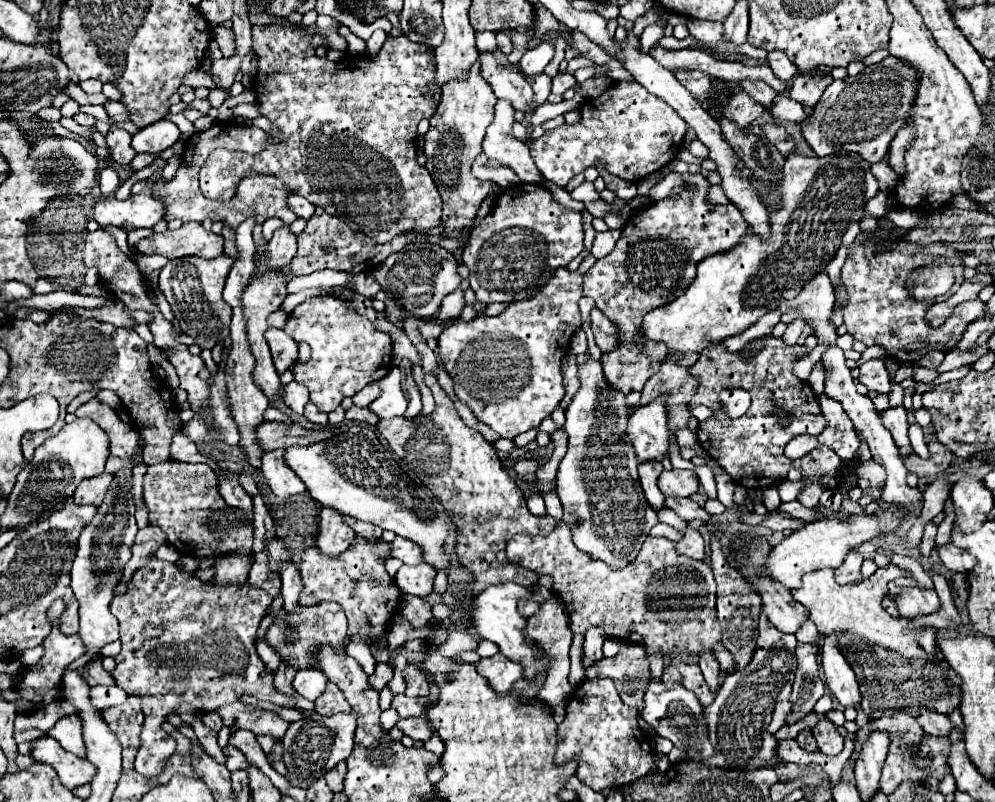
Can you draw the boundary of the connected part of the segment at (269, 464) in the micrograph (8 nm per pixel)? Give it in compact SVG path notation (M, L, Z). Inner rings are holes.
M284 449L264 451L262 453L262 473L272 489L272 493L280 499L288 499L292 495L304 493L306 487L302 479L284 463Z

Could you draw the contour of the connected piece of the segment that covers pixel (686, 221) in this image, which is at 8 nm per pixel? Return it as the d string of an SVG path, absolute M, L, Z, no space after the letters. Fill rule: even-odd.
M696 173L696 175L686 175L686 183L694 183L698 187L696 193L688 193L684 191L678 199L662 199L658 203L648 205L644 211L636 211L632 215L632 219L628 219L628 223L622 229L622 235L614 247L614 251L610 255L606 255L604 259L598 259L596 265L584 275L584 295L592 297L596 307L612 321L616 323L618 331L620 331L620 343L618 347L614 347L612 351L604 353L604 377L608 379L608 383L612 383L612 387L620 387L620 391L624 391L624 395L628 395L630 391L642 391L644 383L656 373L660 371L660 361L666 357L666 345L664 343L646 343L646 349L640 353L636 339L638 339L638 329L642 325L642 319L648 311L662 307L666 303L670 303L674 297L678 297L694 279L696 273L696 265L706 259L708 255L720 253L720 251L728 251L728 247L734 247L736 241L740 241L740 237L746 233L746 223L740 217L740 211L734 205L712 205L706 197L708 193L708 181Z

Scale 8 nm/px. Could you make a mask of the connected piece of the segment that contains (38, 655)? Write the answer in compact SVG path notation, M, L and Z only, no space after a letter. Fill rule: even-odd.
M38 645L35 648L27 649L22 652L19 660L24 666L31 666L36 664L44 655L43 645Z

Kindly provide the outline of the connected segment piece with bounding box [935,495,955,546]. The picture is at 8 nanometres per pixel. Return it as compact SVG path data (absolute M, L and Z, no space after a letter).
M951 495L948 496L943 511L945 513L945 518L937 528L937 535L935 539L938 546L942 546L950 542L951 531L955 521L955 510Z

